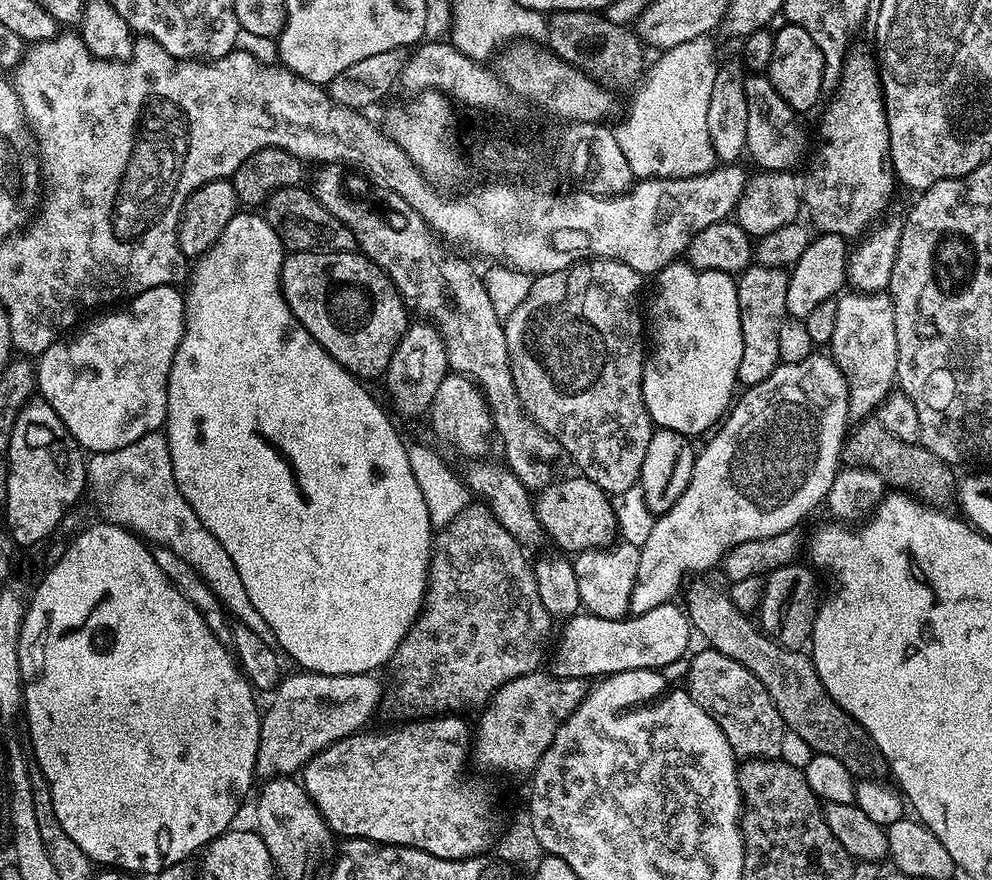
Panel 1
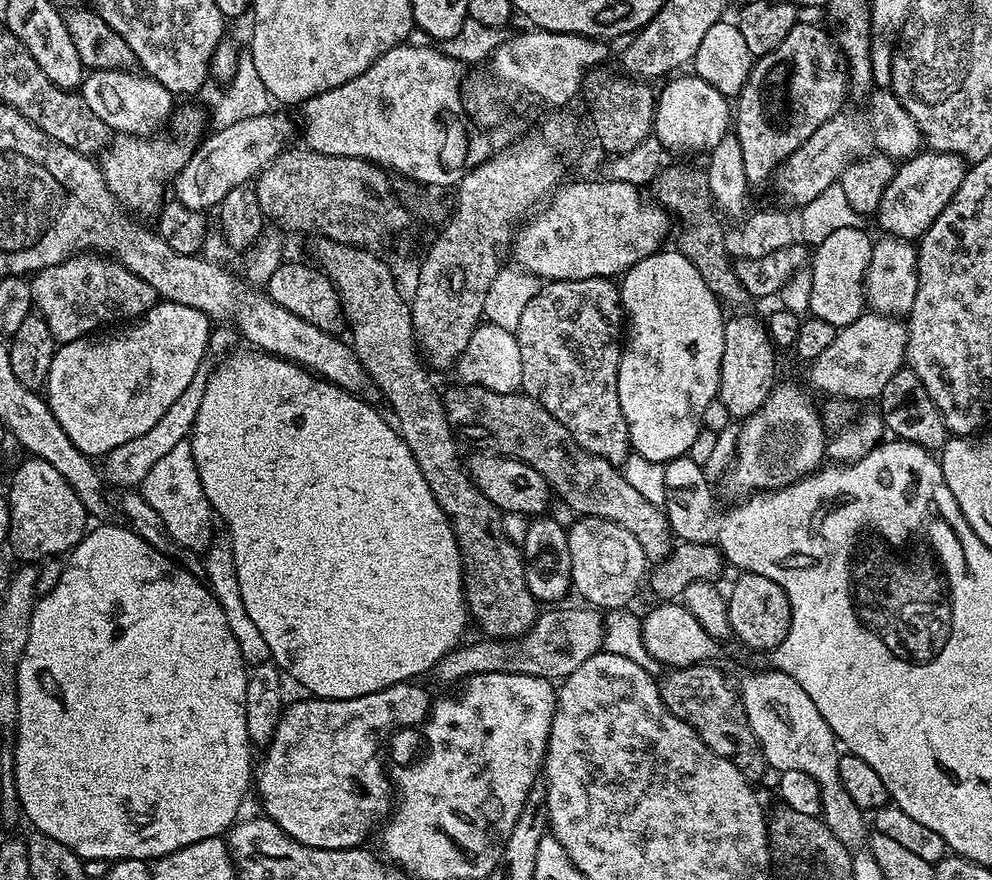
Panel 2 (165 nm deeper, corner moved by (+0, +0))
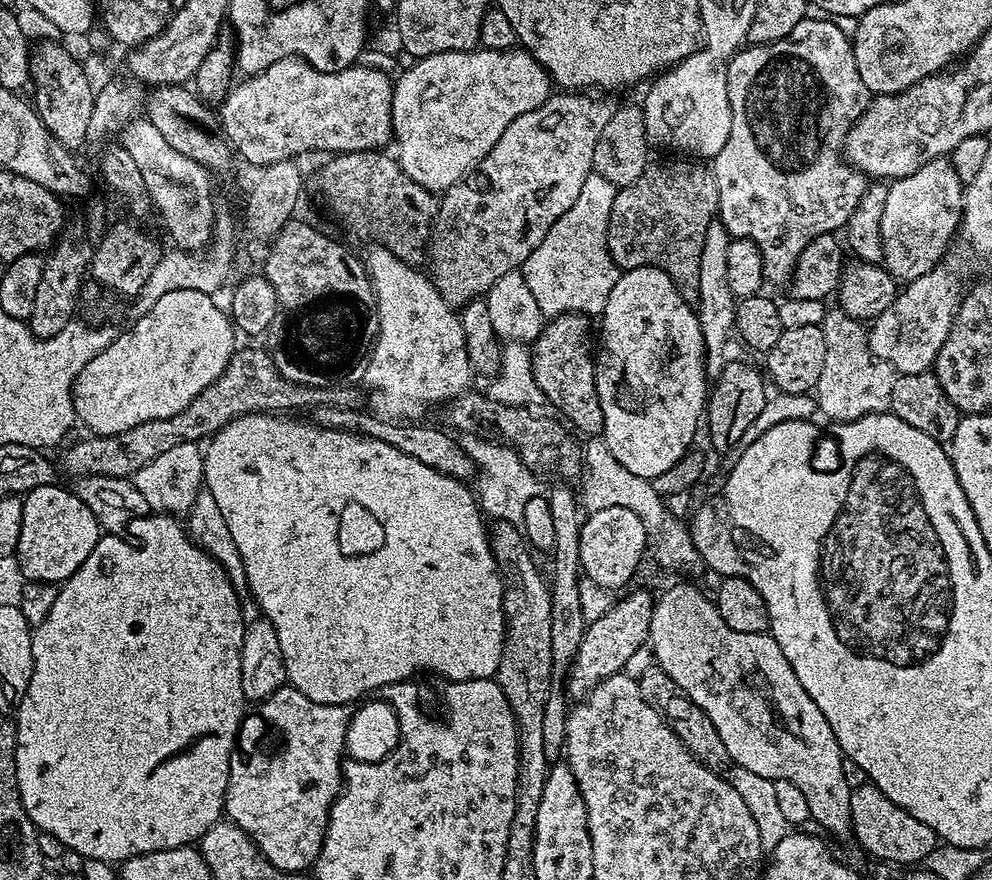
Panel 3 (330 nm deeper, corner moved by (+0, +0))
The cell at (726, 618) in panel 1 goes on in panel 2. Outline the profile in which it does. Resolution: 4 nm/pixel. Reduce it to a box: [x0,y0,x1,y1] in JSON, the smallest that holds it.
[442,383,674,562]

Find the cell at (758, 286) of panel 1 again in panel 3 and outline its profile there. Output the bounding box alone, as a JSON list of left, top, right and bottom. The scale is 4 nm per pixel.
[706,359,768,452]

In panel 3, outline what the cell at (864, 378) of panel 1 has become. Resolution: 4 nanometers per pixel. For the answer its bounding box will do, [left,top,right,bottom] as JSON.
[882,158,965,282]

